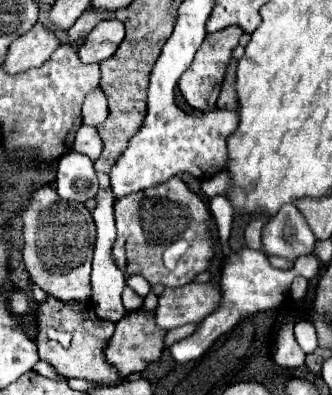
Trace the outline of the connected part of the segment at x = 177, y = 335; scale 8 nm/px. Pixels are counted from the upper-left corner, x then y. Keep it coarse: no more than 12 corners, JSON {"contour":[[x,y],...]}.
{"contour":[[186,324],[166,334],[166,346],[192,336],[198,324]]}

